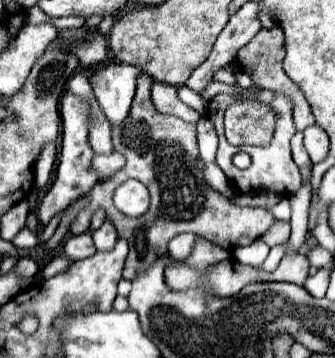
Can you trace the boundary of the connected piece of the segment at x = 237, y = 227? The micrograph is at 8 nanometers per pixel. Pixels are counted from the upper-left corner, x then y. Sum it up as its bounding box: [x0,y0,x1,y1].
[70,74,274,280]

